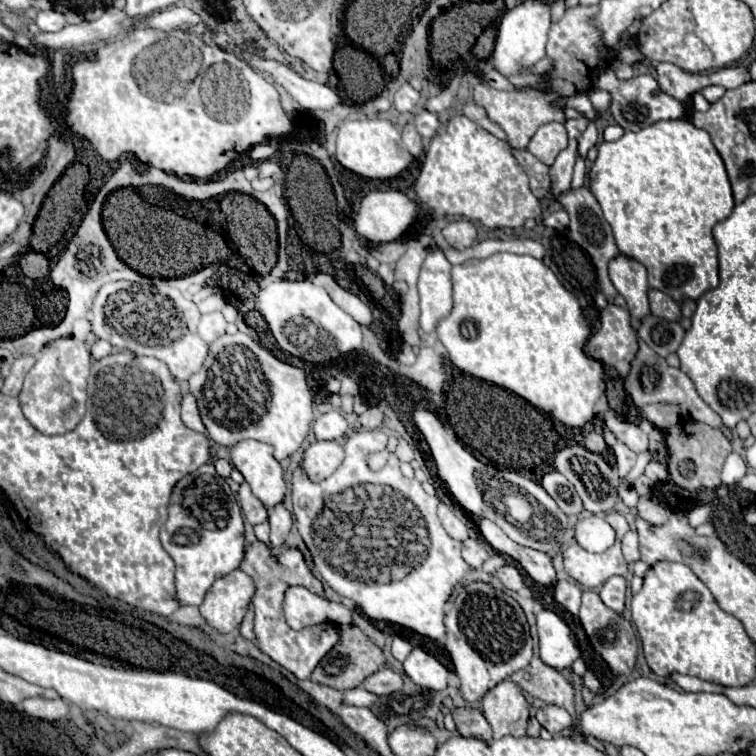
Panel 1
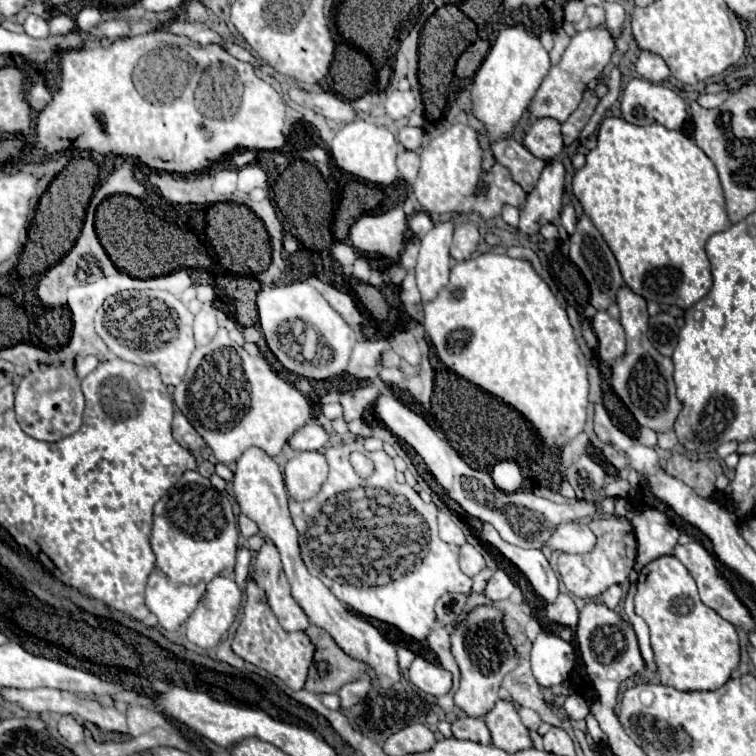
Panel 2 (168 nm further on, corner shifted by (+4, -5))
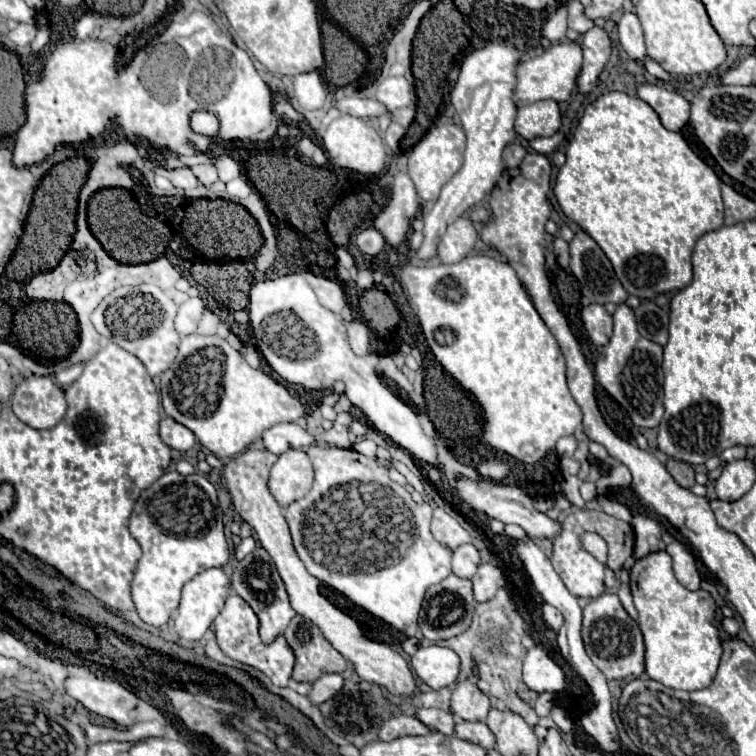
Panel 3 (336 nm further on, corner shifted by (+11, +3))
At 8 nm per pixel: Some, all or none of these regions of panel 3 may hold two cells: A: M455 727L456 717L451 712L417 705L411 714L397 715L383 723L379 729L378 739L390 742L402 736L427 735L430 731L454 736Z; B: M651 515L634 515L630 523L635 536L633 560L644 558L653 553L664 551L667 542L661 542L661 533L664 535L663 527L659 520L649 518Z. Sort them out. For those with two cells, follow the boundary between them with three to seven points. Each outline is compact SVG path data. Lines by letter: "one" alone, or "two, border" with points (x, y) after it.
A: two, border (411, 713), (420, 721), (429, 731)
B: one

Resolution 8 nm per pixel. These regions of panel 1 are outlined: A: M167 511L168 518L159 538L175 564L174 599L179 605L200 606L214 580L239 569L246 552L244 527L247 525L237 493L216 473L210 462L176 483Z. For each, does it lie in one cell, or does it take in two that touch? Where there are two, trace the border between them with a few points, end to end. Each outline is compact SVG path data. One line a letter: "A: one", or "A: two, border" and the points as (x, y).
A: one

